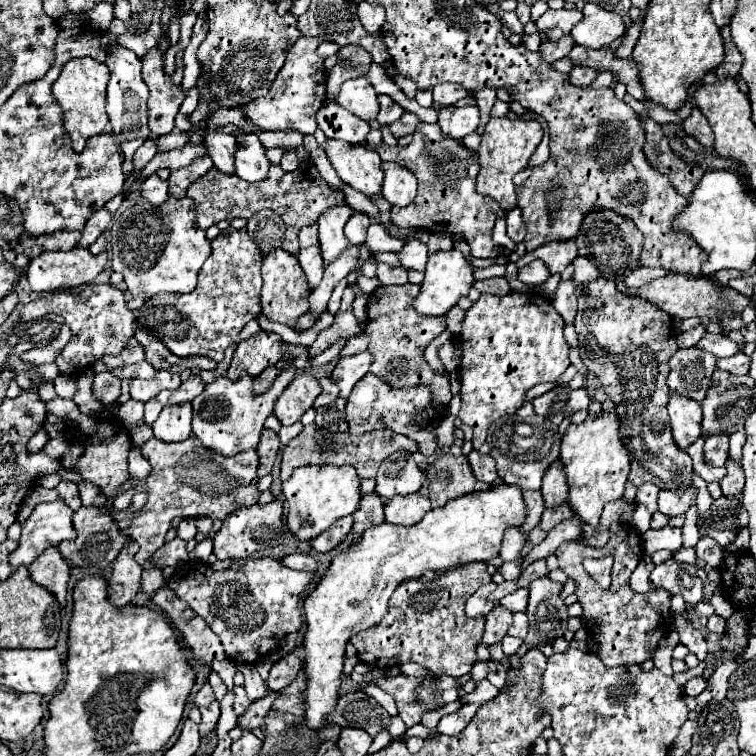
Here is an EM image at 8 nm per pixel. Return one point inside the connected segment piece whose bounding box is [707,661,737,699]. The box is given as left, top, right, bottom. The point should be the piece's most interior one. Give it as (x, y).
(717, 683)

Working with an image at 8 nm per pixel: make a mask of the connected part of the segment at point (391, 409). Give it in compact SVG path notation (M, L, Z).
M365 375L365 379L359 379L359 383L353 387L349 399L347 399L347 423L349 423L349 433L359 435L365 431L373 431L373 429L391 429L395 433L403 433L407 437L411 437L413 441L419 443L419 451L423 455L433 455L437 449L435 443L435 435L431 433L431 429L439 423L439 419L431 419L429 415L425 417L425 421L421 425L413 423L413 415L417 411L423 411L431 407L431 393L429 387L407 387L407 389L393 389L387 383L383 383L381 379L377 379L375 375Z

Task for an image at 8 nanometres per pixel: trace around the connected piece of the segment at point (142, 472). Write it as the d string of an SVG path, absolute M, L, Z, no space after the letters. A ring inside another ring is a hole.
M133 449L129 453L129 473L131 473L131 477L145 479L145 475L149 475L149 471L151 471L149 461L137 449Z

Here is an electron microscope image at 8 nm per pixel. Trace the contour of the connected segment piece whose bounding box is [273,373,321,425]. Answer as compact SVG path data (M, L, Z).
M299 373L277 399L273 413L277 415L281 425L291 425L301 419L301 415L313 405L319 393L321 393L319 381L309 373Z

